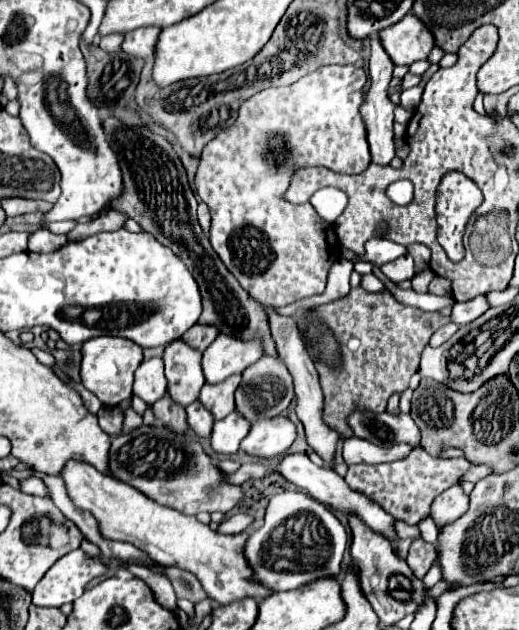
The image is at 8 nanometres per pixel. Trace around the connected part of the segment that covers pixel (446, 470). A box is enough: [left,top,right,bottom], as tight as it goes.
[344,450,470,526]

